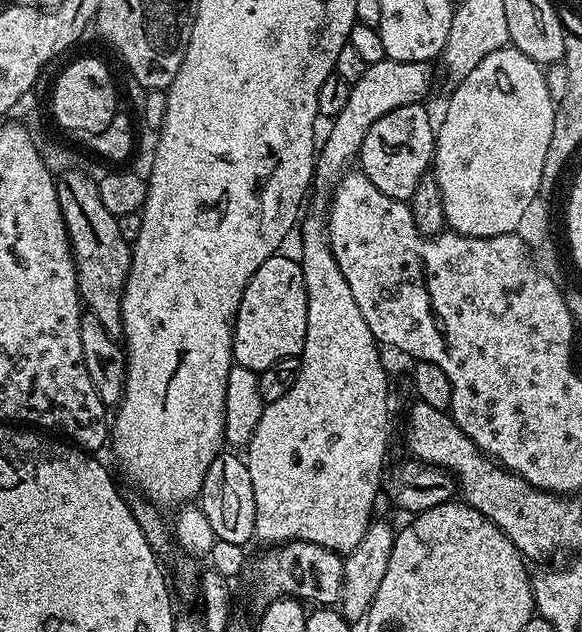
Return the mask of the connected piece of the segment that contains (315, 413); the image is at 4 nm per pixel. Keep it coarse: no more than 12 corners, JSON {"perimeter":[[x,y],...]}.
{"perimeter":[[433,67],[352,83],[298,226],[298,380],[246,445],[255,541],[343,556],[382,494],[388,374],[328,243],[374,120]]}

